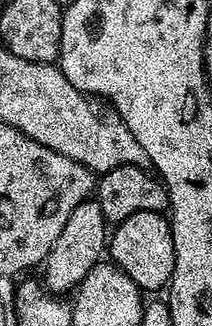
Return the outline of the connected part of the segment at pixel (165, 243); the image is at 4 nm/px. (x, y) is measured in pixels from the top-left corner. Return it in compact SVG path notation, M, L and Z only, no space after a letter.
M159 211L134 213L126 221L115 224L106 244L111 262L120 267L144 293L163 292L172 282L174 273L174 237L171 222Z

